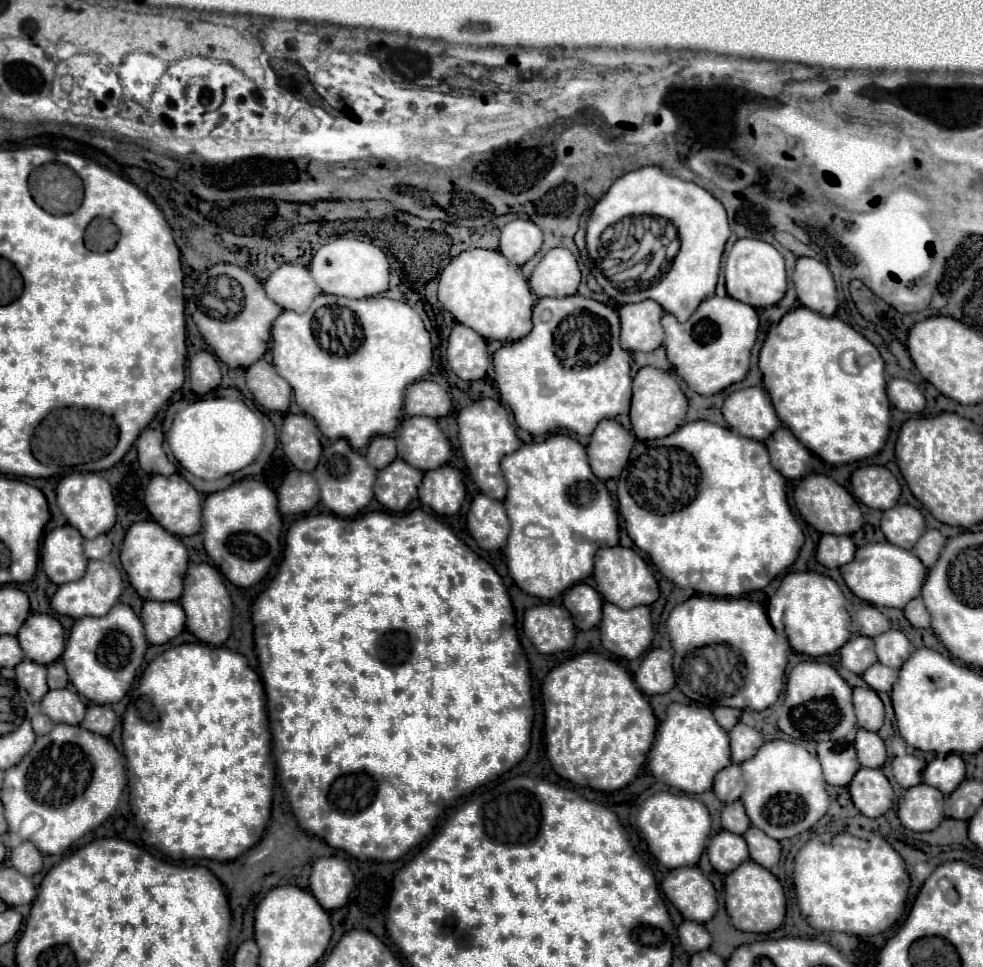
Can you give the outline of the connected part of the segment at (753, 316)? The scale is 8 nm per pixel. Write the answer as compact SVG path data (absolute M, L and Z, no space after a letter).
M731 297L705 299L689 321L679 323L671 313L661 319L665 329L667 359L677 375L691 391L703 397L713 397L733 383L745 379L749 371L749 355L759 331L759 315L751 305L739 303Z

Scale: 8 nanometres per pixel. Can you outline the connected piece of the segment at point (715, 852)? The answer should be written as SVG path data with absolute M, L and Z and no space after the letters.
M731 831L717 833L709 843L707 855L713 869L717 869L719 873L731 873L735 867L739 867L739 863L749 859L745 839Z

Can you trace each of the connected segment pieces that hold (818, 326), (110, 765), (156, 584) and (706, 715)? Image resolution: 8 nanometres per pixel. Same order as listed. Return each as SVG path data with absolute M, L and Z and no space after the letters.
M797 307L793 311L789 311L769 333L767 333L767 339L761 347L761 353L759 353L759 369L763 373L763 387L767 389L767 393L771 395L771 401L773 401L773 407L779 415L779 419L783 421L785 427L789 427L793 431L793 435L809 449L813 451L817 457L821 457L825 463L831 463L831 465L845 465L845 463L855 463L855 461L861 461L861 459L867 459L875 453L879 453L887 441L887 435L889 435L889 419L891 419L891 403L887 399L887 381L885 381L885 363L877 351L877 347L873 343L869 343L861 333L857 333L853 327L849 327L845 321L837 319L837 317L823 317L807 307Z
M57 723L47 735L37 737L33 749L19 765L5 771L1 801L7 811L9 831L19 833L29 815L41 817L43 825L25 839L45 855L59 855L85 833L97 829L115 812L127 783L123 757L115 745L79 725Z
M155 521L133 523L123 539L121 565L129 575L131 585L143 599L155 601L179 601L183 593L183 577L187 571L187 549L179 537L171 535Z
M671 703L649 751L649 771L653 777L685 793L703 793L711 789L715 773L729 765L729 739L727 733L715 723L712 710L695 703Z

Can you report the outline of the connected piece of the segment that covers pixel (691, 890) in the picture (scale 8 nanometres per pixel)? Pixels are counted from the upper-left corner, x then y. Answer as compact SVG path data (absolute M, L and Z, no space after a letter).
M699 867L673 869L663 879L661 889L689 921L707 923L717 913L715 889Z

